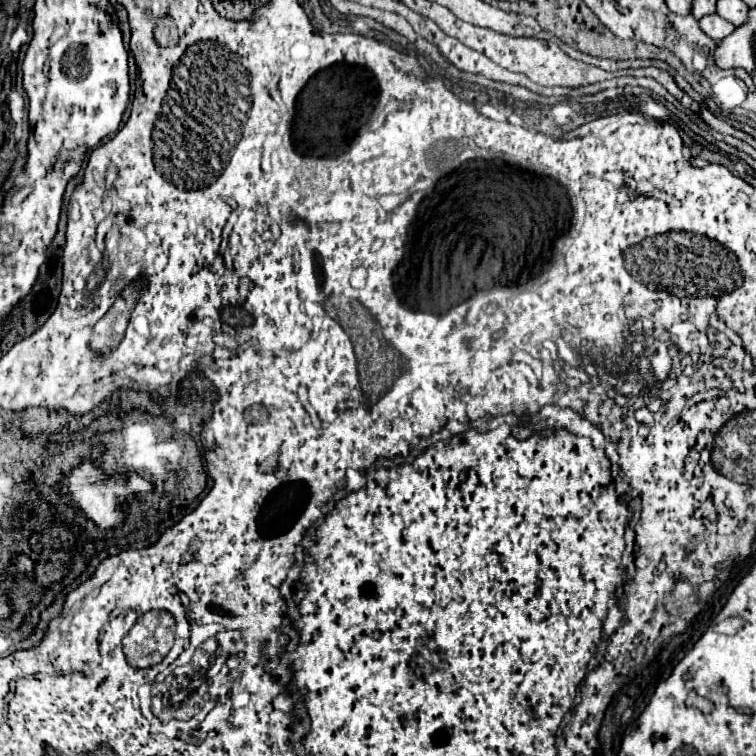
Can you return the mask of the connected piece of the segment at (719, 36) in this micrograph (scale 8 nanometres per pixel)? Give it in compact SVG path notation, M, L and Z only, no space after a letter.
M718 14L704 16L704 18L700 20L700 28L702 28L702 30L704 30L712 40L716 40L716 42L724 40L726 36L730 36L730 34L736 30L736 26L734 26L732 22L720 18Z

